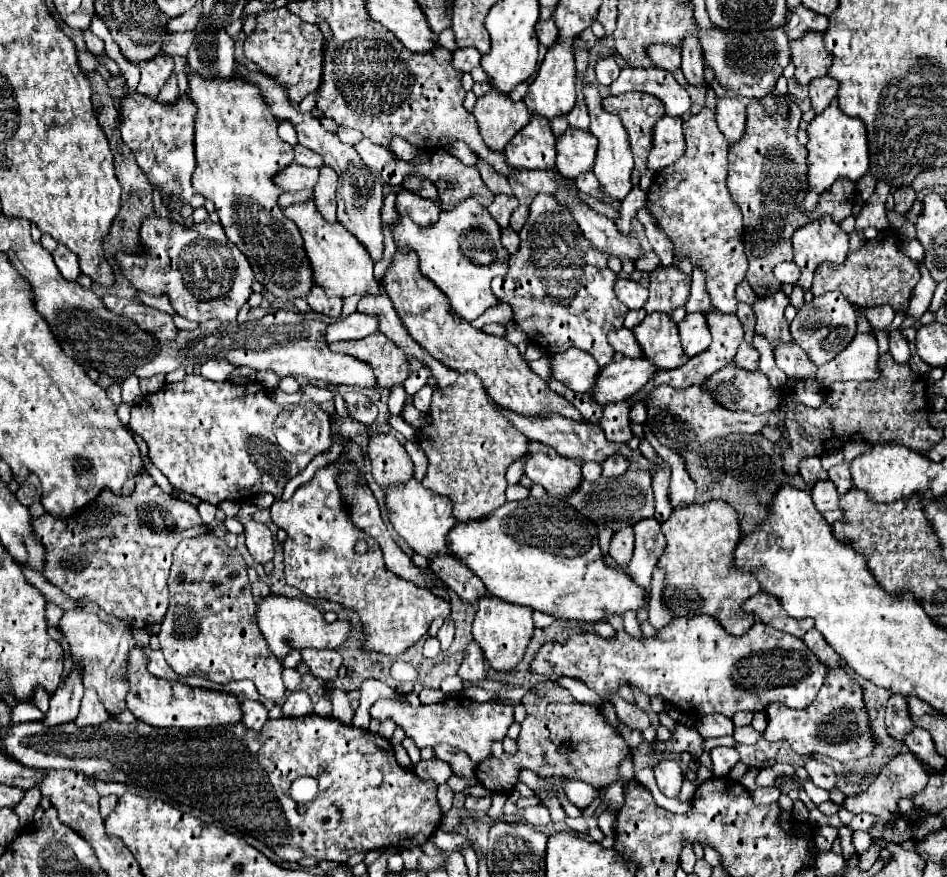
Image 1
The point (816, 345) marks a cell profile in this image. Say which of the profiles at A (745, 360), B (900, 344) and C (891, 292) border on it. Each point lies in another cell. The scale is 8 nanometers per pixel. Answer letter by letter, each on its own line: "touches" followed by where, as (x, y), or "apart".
A: apart
B: apart
C: touches (842, 296)

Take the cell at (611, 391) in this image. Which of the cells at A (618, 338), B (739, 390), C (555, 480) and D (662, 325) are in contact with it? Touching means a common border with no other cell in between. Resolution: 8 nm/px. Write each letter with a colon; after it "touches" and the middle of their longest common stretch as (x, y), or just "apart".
A: touches (634, 357)
B: apart
C: apart
D: touches (652, 362)

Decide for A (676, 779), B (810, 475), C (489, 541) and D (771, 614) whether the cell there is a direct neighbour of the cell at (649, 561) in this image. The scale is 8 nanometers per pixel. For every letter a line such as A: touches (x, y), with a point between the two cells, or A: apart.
A: apart
B: apart
C: touches (635, 581)
D: apart

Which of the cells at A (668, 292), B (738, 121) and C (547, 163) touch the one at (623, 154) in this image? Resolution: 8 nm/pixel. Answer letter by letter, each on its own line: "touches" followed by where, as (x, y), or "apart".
A: apart
B: apart
C: apart

